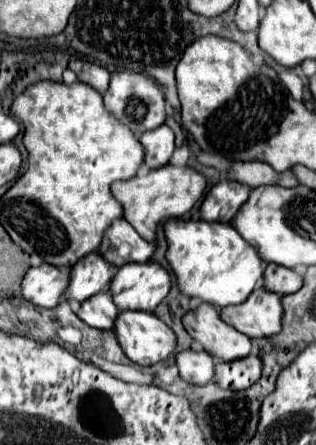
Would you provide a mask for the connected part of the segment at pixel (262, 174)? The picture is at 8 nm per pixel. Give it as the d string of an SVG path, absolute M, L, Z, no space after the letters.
M238 161L230 169L230 179L240 181L248 187L260 187L260 185L282 185L282 187L296 187L298 179L292 171L284 171L284 175L272 171L268 163L260 161Z

